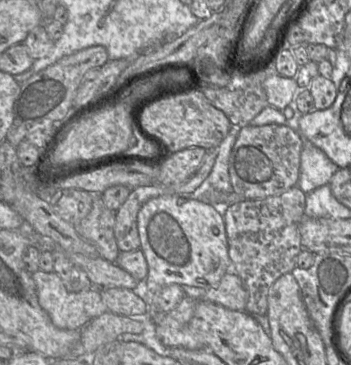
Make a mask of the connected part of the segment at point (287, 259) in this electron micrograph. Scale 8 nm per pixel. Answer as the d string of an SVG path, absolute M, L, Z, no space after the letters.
M294 186L286 192L265 199L244 200L228 207L224 217L228 239L228 251L231 259L231 271L243 281L248 292L246 312L251 315L267 315L268 293L274 282L283 274L291 273L297 267L297 257L302 251L299 225L304 216L306 194Z

